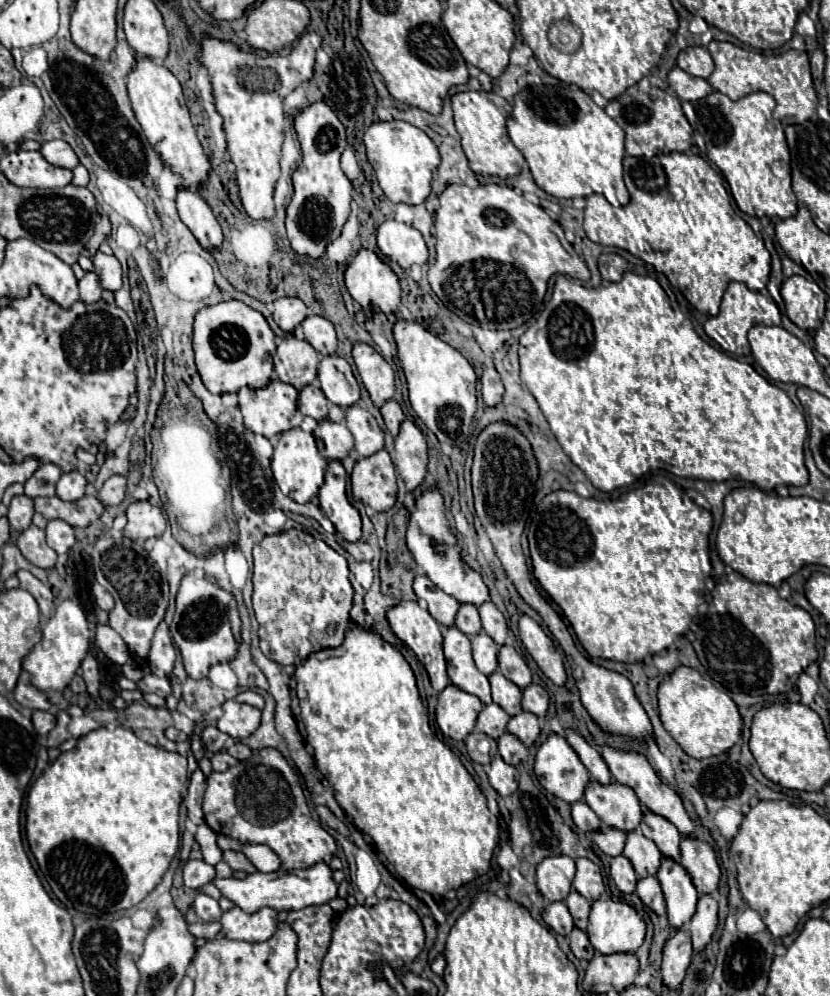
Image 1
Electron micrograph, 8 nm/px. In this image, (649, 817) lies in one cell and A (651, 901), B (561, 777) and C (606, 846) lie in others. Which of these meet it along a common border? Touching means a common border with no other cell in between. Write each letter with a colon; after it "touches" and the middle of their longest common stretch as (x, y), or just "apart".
A: apart
B: apart
C: apart

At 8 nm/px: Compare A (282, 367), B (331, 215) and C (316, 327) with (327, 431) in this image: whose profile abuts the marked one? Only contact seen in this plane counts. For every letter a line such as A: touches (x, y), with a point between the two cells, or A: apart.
A: apart
B: apart
C: apart

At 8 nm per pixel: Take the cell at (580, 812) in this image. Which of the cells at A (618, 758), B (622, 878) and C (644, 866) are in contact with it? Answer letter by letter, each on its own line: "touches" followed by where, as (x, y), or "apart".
A: apart
B: apart
C: apart

